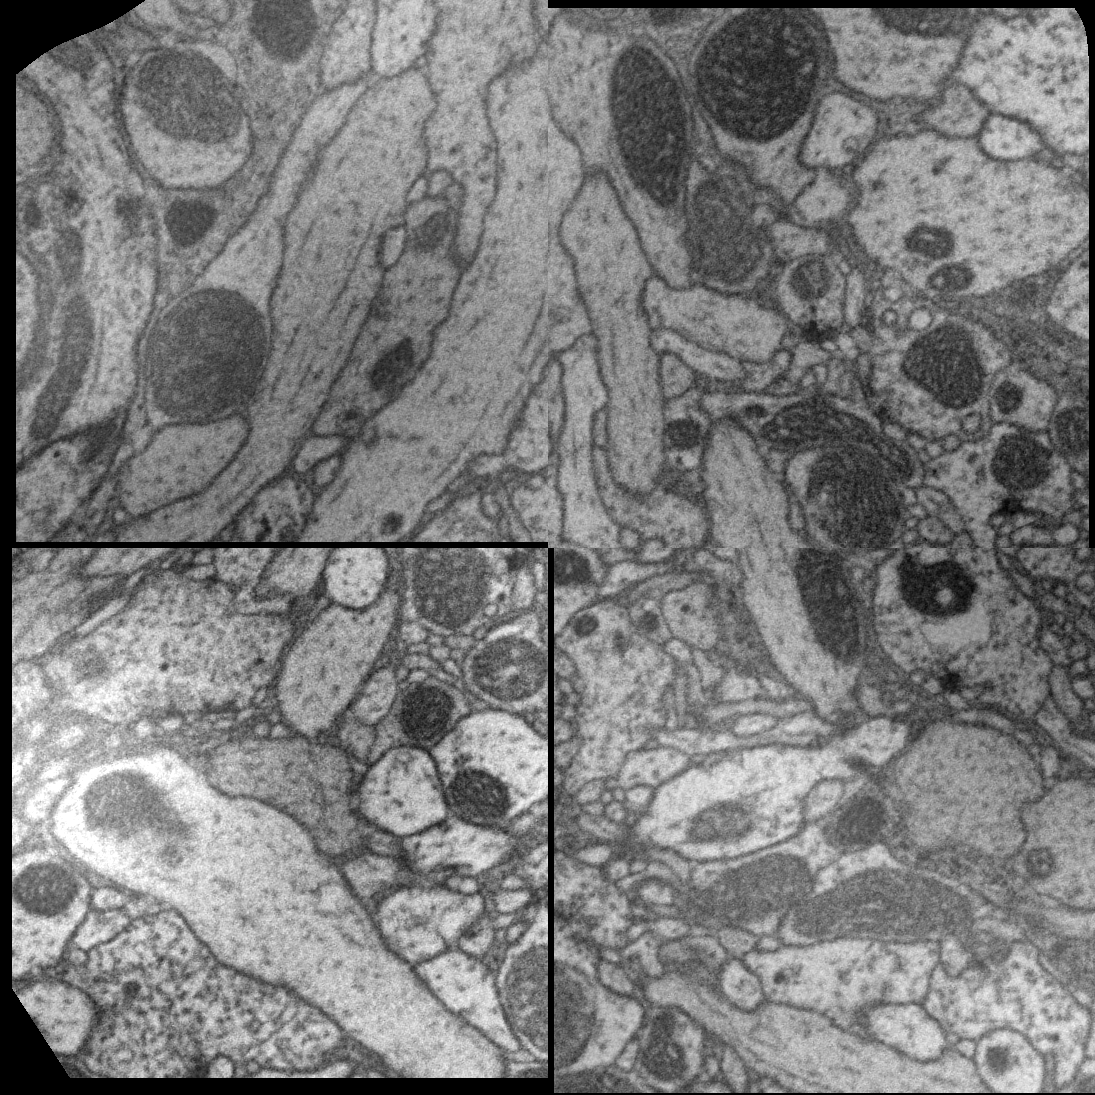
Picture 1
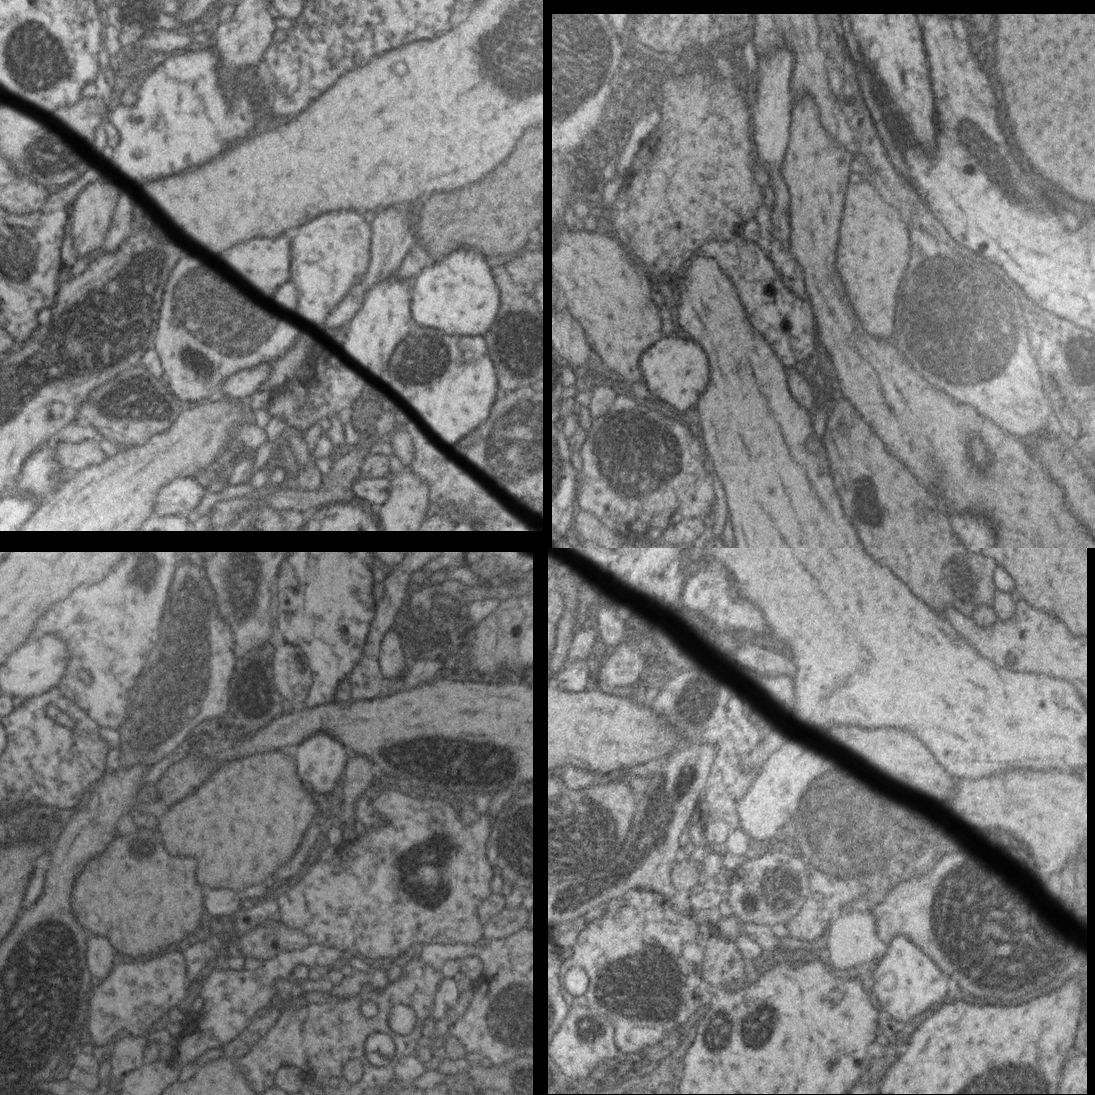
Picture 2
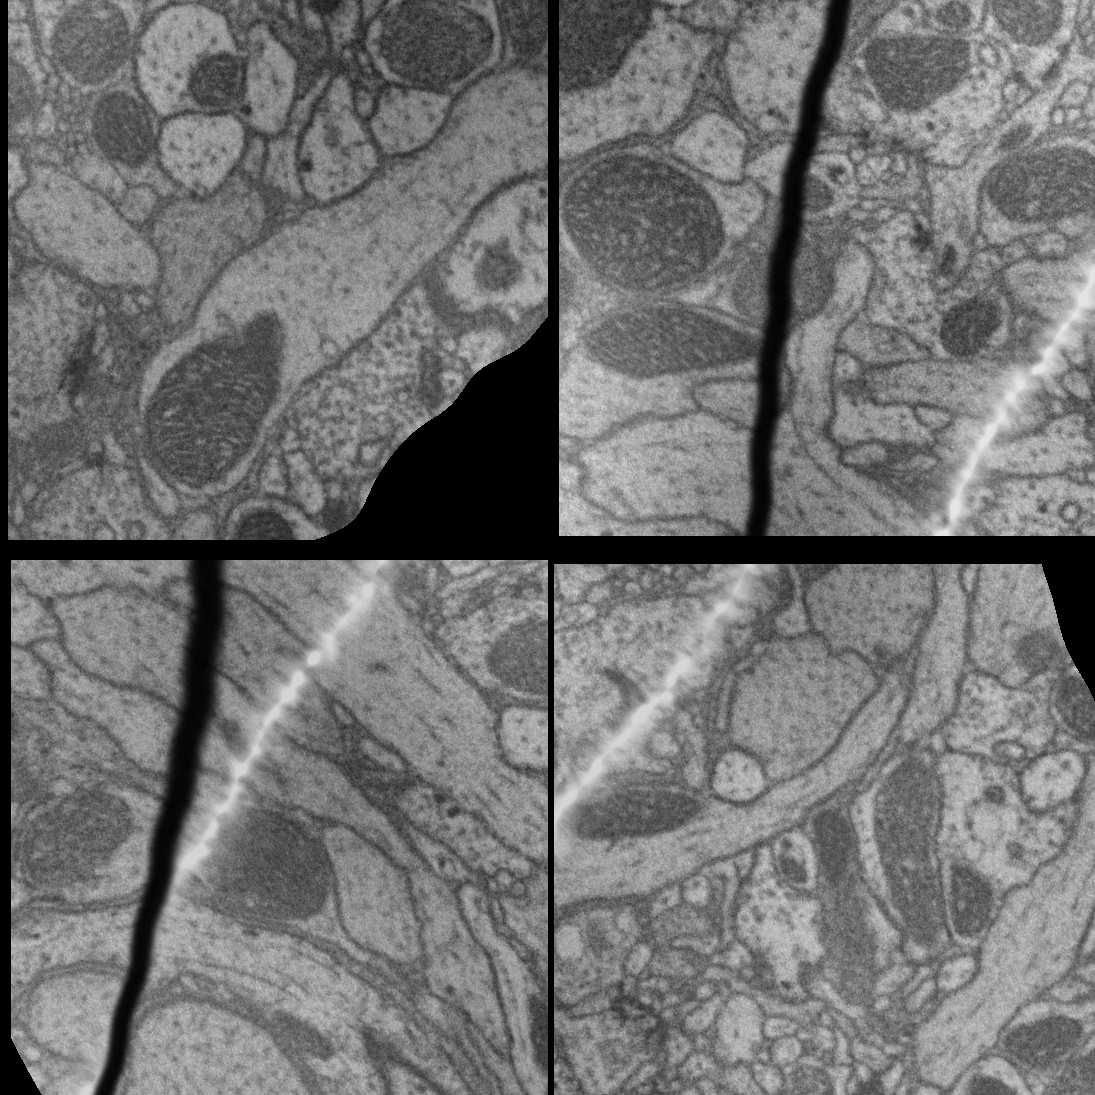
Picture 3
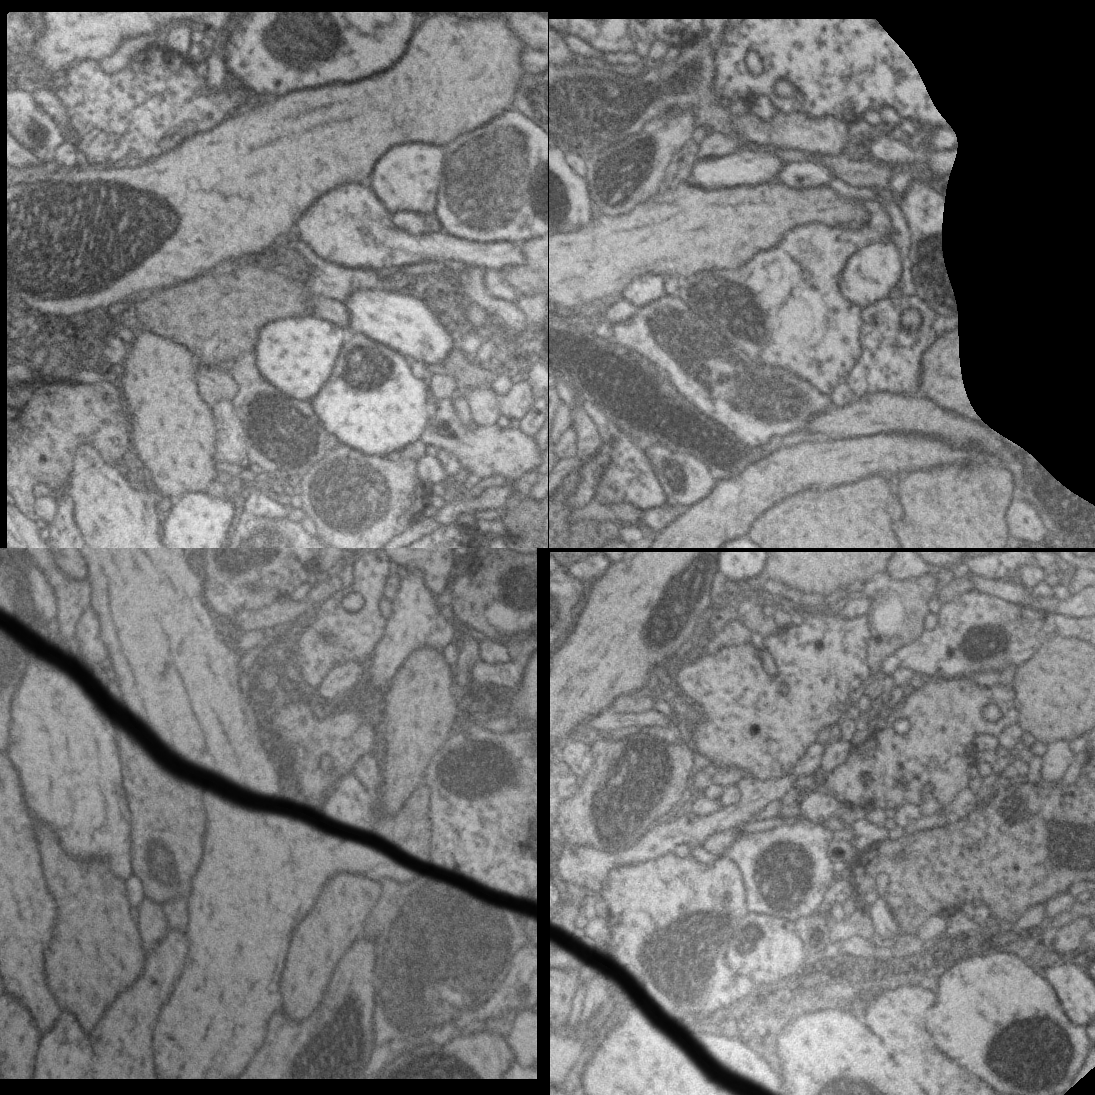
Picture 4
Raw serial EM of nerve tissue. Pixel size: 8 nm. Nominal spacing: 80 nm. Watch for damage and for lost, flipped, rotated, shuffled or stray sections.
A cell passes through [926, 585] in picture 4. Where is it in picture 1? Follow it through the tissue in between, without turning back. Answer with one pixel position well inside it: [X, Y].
[1060, 681]

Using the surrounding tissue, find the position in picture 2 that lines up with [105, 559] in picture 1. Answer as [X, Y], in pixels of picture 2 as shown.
[810, 141]

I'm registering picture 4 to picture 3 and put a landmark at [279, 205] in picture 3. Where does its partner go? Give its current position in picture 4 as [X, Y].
[275, 259]

